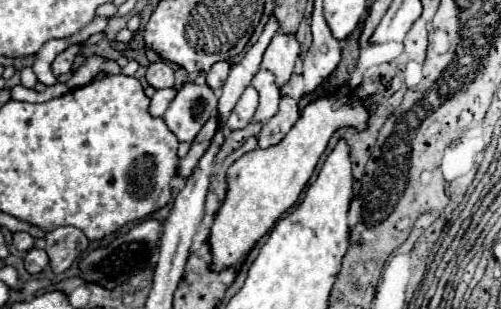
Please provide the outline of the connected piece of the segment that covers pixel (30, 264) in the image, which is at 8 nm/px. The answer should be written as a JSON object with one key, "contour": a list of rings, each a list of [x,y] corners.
{"contour":[[[32,248],[30,252],[26,252],[24,256],[24,266],[30,274],[38,274],[44,266],[48,264],[48,254],[44,250],[38,250],[38,248]]]}

